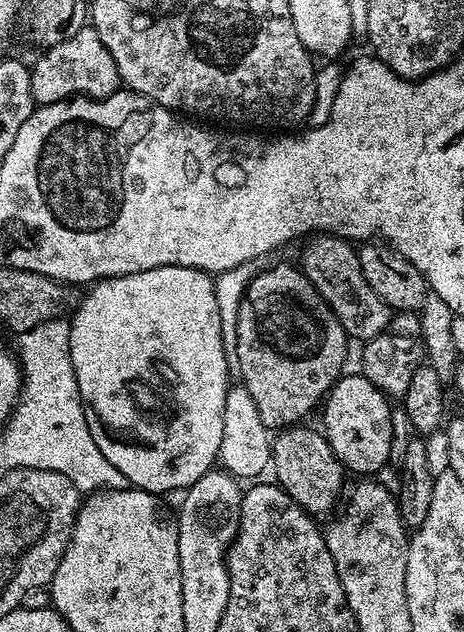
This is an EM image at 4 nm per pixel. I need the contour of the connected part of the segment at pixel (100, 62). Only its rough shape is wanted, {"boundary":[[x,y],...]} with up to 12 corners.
{"boundary":[[85,24],[47,47],[33,103],[106,99],[121,89],[114,56]]}

